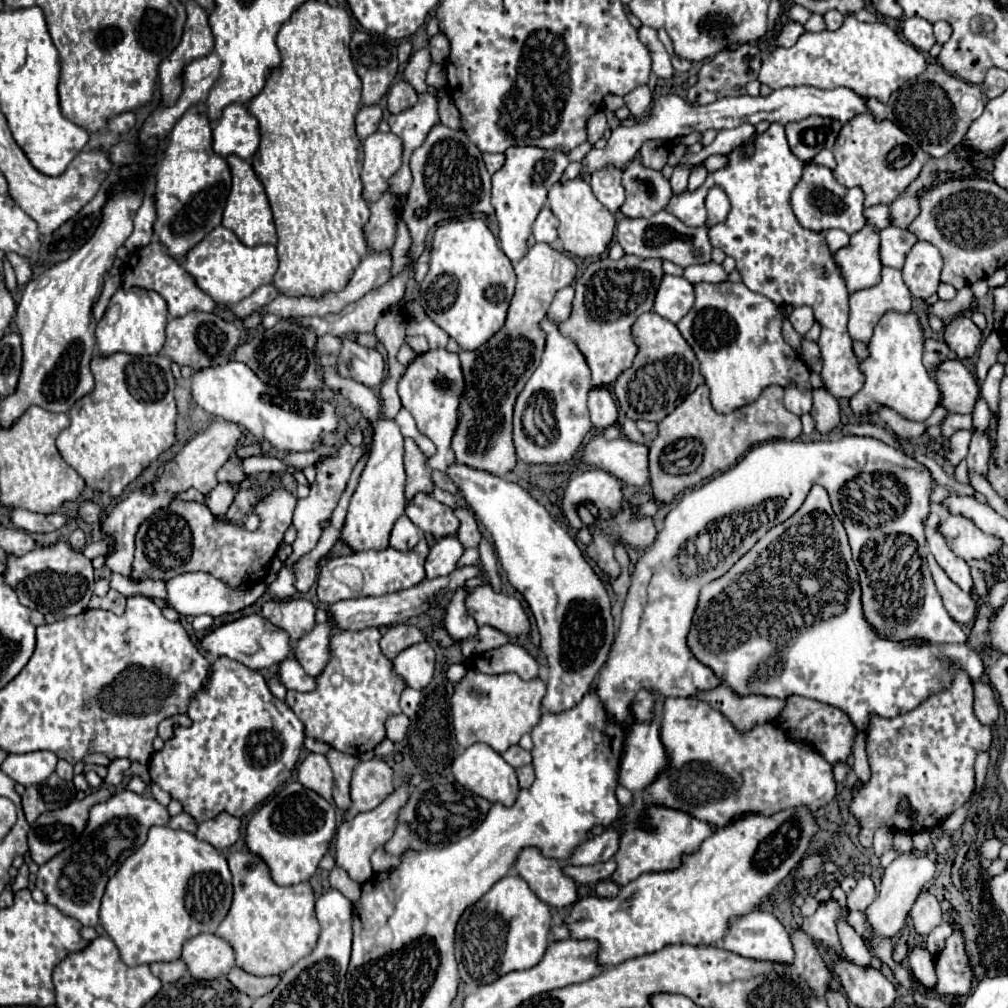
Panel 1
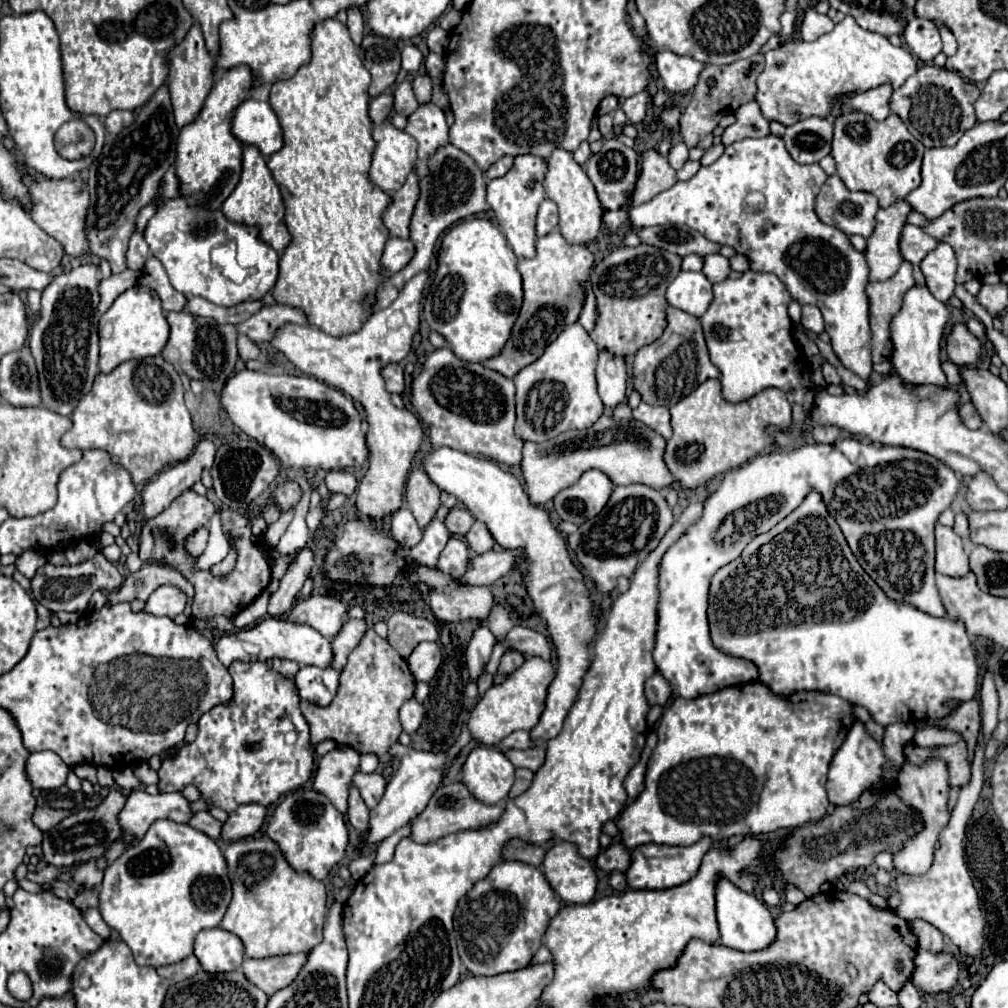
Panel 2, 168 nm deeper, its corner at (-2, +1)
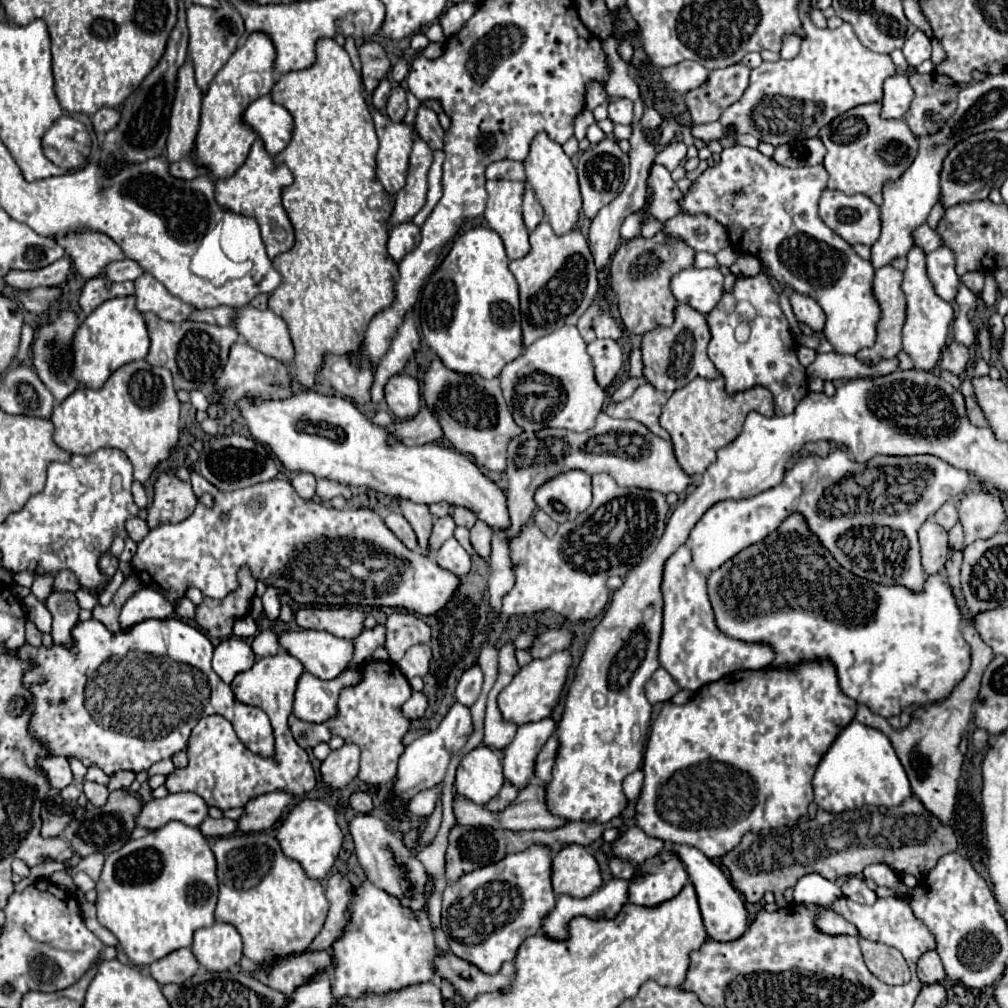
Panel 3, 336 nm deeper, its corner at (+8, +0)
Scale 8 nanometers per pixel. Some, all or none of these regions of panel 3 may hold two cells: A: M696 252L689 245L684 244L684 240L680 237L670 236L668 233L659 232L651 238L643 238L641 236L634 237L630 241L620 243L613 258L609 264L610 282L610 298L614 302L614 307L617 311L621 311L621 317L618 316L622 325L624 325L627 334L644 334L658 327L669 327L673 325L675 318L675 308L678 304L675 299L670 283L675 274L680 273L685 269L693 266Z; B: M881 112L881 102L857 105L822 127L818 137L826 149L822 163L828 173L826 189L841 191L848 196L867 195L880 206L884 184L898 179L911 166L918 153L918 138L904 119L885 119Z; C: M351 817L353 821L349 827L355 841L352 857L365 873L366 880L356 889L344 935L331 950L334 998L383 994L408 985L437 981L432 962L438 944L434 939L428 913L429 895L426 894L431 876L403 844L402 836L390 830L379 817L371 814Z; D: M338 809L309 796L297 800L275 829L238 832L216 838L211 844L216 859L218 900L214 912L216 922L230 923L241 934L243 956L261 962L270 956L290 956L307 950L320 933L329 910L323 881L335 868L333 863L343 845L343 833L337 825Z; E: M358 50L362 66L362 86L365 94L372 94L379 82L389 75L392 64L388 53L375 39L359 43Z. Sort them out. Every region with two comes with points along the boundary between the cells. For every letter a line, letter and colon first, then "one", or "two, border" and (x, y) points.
A: one
B: one
C: two, border (366, 880), (370, 880), (394, 896), (405, 908), (411, 908), (416, 911), (427, 908)
D: two, border (275, 829), (275, 836), (282, 852), (296, 860), (309, 877), (322, 881)
E: one

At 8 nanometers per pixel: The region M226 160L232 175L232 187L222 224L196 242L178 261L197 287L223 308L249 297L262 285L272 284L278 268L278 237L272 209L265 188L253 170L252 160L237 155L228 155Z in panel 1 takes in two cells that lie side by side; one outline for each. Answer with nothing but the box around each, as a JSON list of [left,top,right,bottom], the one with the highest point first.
[[223,155,278,247],[178,224,278,308]]

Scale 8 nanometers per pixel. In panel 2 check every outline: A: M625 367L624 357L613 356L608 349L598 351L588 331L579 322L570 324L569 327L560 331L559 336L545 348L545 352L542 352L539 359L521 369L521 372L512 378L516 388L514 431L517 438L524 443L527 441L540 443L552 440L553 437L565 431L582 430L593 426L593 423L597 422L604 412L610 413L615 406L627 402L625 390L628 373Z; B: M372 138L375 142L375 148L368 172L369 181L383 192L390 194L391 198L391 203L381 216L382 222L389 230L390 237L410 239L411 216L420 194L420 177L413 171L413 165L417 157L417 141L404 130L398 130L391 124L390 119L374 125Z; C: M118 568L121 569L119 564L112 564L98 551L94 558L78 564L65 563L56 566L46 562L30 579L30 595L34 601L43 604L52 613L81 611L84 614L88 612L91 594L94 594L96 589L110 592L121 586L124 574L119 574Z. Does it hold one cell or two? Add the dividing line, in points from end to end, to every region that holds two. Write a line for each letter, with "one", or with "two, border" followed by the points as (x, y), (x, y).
A: two, border (599, 351), (595, 364), (595, 383), (597, 395), (605, 411)
B: two, border (412, 171), (406, 176), (402, 186), (390, 194)
C: one

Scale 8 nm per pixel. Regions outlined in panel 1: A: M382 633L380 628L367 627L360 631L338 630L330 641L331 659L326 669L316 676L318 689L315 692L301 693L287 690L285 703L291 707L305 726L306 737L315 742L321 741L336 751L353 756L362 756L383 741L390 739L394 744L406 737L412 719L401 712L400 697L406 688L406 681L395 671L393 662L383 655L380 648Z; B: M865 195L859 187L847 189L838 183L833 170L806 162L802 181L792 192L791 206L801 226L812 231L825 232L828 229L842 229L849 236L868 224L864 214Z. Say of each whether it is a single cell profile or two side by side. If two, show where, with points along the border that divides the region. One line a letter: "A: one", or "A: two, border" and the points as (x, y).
A: two, border (401, 712), (389, 716), (384, 722), (386, 737)
B: one

